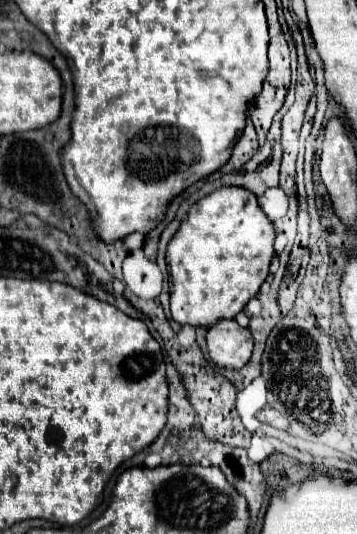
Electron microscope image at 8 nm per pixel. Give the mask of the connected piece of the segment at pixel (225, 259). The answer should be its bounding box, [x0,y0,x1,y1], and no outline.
[165,186,275,326]

